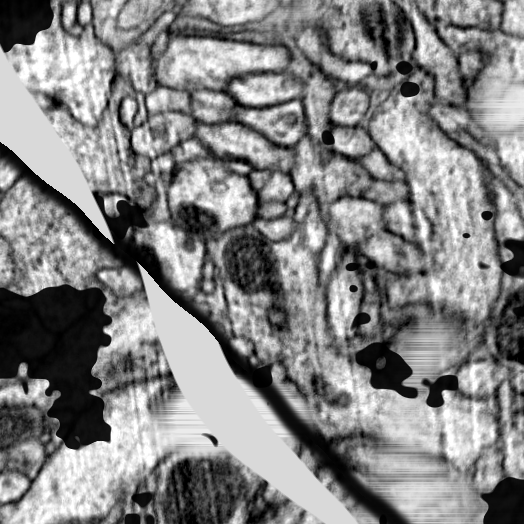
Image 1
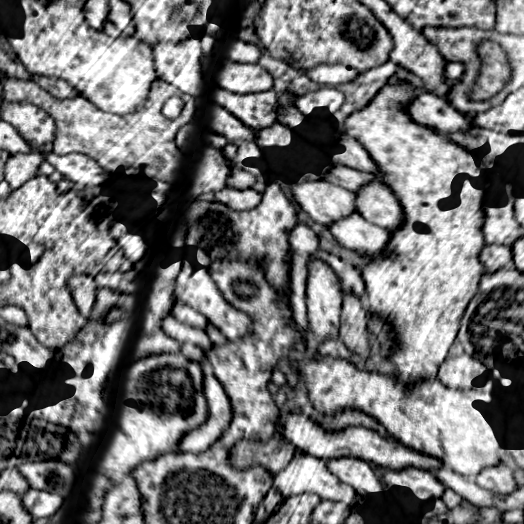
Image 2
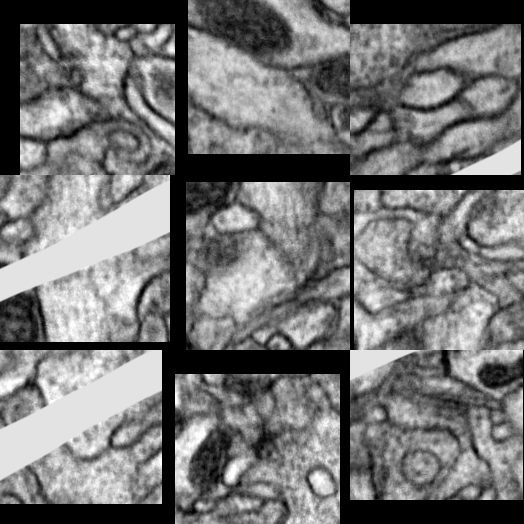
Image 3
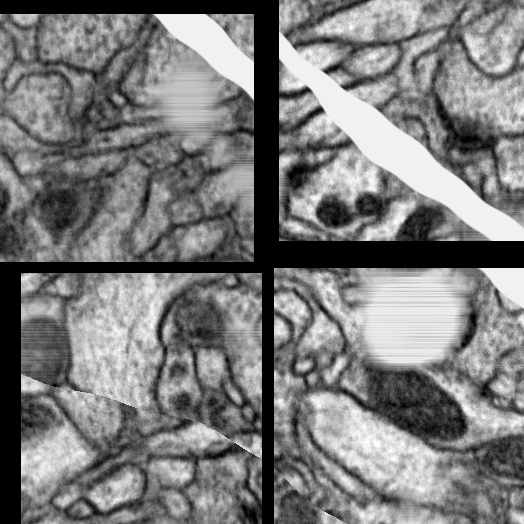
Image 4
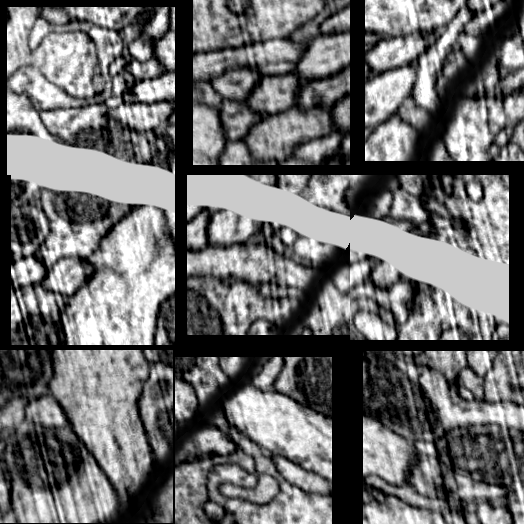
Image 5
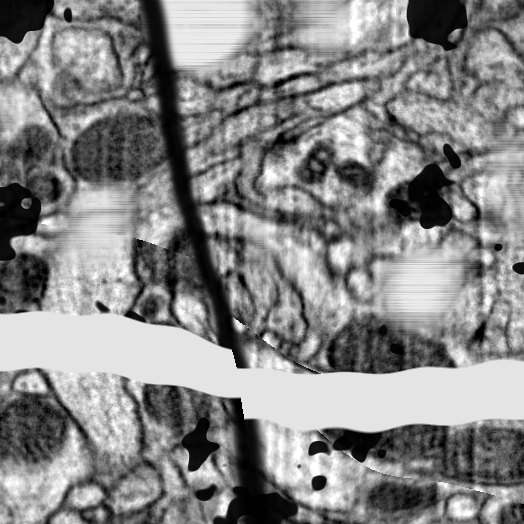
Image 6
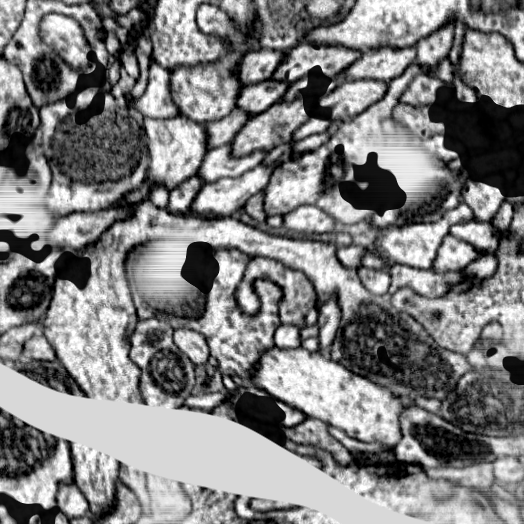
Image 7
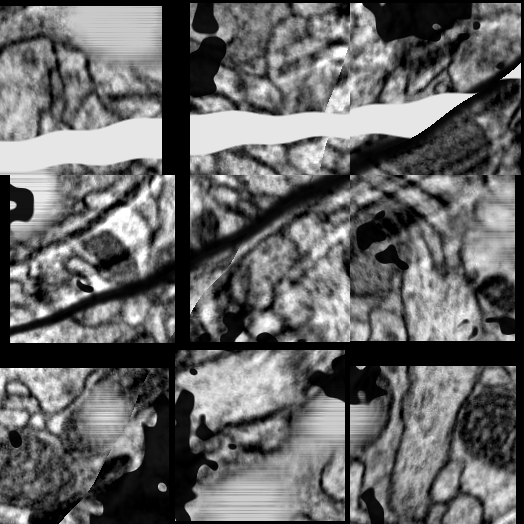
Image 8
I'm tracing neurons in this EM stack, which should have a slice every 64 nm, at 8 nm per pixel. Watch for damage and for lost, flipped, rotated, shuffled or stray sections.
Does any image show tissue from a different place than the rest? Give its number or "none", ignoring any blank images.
none

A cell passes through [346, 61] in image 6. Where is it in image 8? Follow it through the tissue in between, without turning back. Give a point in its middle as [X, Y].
[110, 75]

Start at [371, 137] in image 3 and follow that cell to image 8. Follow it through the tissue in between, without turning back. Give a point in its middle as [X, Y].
[268, 152]

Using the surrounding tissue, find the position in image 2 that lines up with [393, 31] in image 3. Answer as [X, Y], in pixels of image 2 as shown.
[273, 23]

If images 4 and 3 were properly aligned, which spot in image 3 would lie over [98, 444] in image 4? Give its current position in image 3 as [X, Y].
[296, 276]

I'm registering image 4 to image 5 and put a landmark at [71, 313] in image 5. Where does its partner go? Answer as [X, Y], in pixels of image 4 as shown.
[77, 315]

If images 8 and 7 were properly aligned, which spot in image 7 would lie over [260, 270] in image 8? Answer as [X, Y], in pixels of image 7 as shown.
[285, 289]

